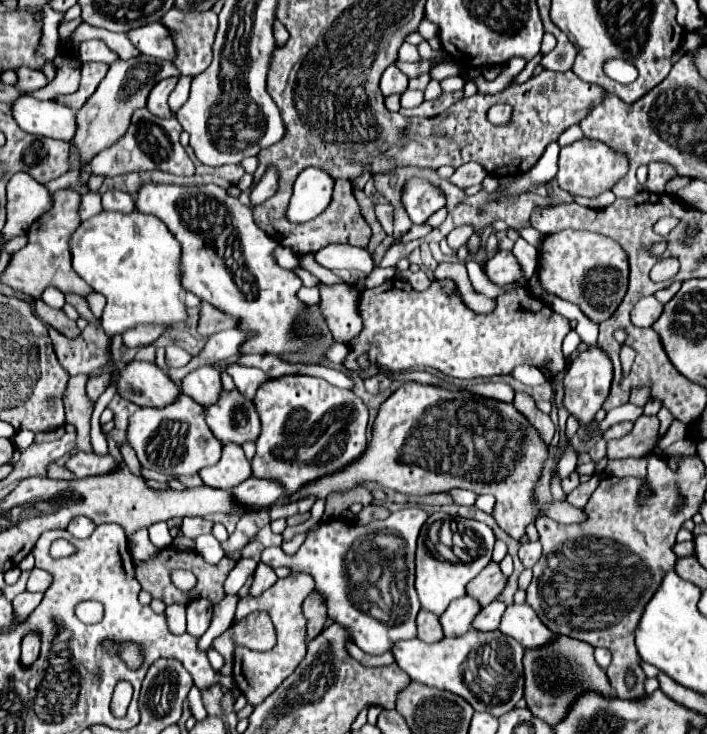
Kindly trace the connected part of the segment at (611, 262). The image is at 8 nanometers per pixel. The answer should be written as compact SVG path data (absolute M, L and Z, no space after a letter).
M567 229L545 237L539 277L543 289L579 305L593 323L603 323L615 313L627 293L629 259L625 249L605 235Z

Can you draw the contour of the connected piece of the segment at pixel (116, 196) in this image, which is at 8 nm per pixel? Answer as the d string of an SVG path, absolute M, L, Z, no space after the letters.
M107 191L107 193L103 193L103 209L117 211L117 213L129 213L135 209L135 201L129 193Z

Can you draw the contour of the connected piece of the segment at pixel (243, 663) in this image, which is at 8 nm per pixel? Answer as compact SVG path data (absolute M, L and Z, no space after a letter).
M291 572L285 579L279 579L273 587L269 587L269 591L263 591L259 597L247 595L247 597L239 599L237 619L245 617L251 611L265 611L273 619L275 633L277 633L277 643L271 651L261 653L261 651L249 651L247 647L235 649L233 669L237 665L239 679L237 679L237 671L233 671L233 681L235 681L235 685L239 683L239 691L245 695L249 705L261 703L271 691L277 689L277 685L281 685L283 679L287 679L295 671L295 667L305 657L305 651L307 651L307 643L305 643L307 619L301 613L301 605L309 593L313 591L313 586L315 586L315 583L310 575Z

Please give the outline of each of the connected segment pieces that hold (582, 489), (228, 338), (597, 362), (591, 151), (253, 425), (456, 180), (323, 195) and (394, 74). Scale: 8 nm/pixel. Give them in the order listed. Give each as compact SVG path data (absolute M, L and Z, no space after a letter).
M594 474L586 483L580 483L566 498L566 501L573 506L583 509L587 504L592 493L601 481L599 475Z
M229 329L229 331L221 331L221 333L213 333L203 351L199 355L195 355L189 365L193 367L201 367L201 365L215 365L219 361L225 361L233 355L239 353L239 345L243 341L243 335L239 329Z
M599 347L583 351L575 361L571 361L563 379L563 407L569 411L569 415L573 415L579 421L581 427L591 427L595 413L603 407L605 399L609 397L611 379L613 379L611 361Z
M579 139L567 147L561 149L559 155L559 173L557 173L557 183L563 191L579 197L589 197L595 199L603 191L613 189L613 185L625 177L629 171L629 159L625 153L615 151L607 143L595 141L595 139Z
M237 389L223 391L219 401L213 407L207 407L205 413L213 435L223 445L225 443L243 445L247 441L255 443L257 435L261 433L261 423L255 405L243 399Z
M465 163L455 169L455 173L449 177L449 181L457 187L469 187L469 185L479 185L485 179L487 171L479 163Z
M307 167L299 173L295 181L295 193L291 197L287 217L289 221L311 221L315 219L331 201L333 179L317 167Z
M391 63L381 77L381 91L383 91L383 95L403 93L407 89L407 81L409 81L409 77L403 75L395 63Z

